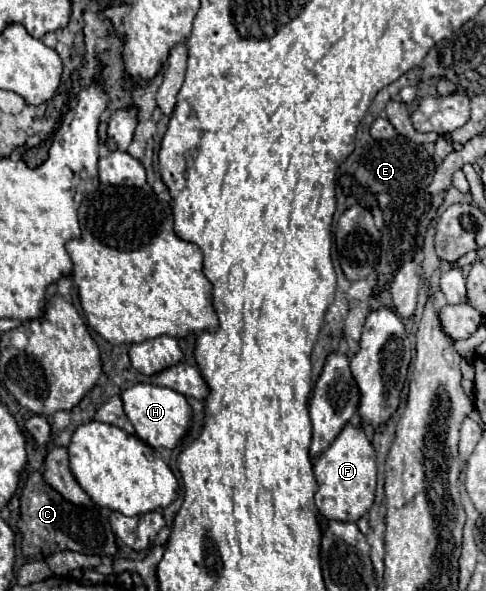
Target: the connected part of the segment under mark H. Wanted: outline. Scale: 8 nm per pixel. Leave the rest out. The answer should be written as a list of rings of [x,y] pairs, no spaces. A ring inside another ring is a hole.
[[[138,383],[122,393],[122,401],[124,401],[124,411],[126,411],[128,419],[136,429],[136,435],[154,449],[158,449],[158,447],[174,449],[192,427],[192,407],[188,405],[184,395],[180,395],[168,387]]]

